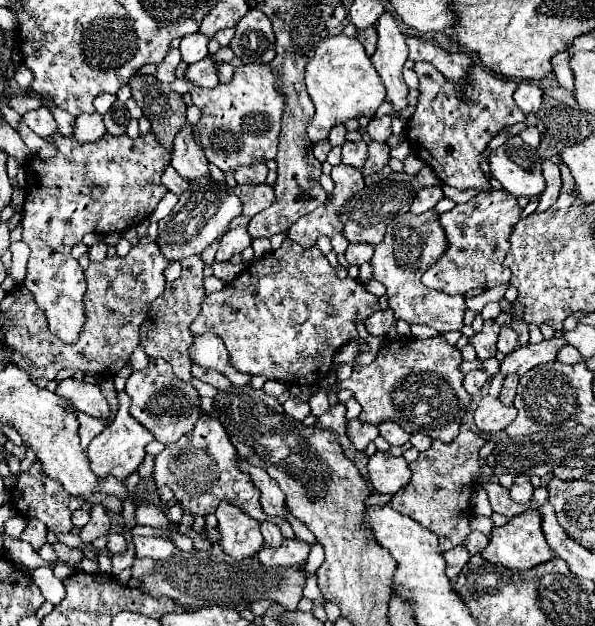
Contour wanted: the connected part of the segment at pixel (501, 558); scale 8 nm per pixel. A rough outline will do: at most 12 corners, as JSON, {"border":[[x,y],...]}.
{"border":[[540,511],[494,527],[482,557],[512,571],[554,559]]}

